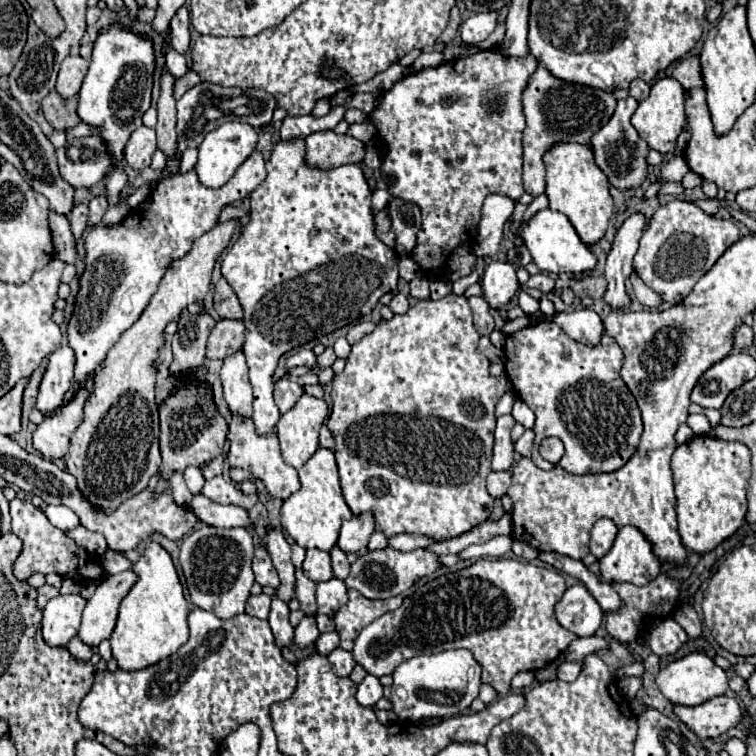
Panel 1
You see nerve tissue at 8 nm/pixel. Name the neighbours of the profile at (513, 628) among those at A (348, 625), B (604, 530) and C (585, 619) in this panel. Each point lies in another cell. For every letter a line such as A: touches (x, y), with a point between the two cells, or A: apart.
A: touches (374, 620)
B: apart
C: touches (557, 619)

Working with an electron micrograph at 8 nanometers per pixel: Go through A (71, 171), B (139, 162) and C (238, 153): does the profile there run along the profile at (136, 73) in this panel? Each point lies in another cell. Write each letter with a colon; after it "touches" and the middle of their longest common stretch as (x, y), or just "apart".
A: touches (107, 150)
B: touches (127, 141)
C: apart

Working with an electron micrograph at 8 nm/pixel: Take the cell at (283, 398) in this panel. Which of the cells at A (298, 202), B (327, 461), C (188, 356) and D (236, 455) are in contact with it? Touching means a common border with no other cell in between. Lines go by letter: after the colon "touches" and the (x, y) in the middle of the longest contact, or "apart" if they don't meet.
A: touches (274, 400)
B: apart
C: apart
D: apart

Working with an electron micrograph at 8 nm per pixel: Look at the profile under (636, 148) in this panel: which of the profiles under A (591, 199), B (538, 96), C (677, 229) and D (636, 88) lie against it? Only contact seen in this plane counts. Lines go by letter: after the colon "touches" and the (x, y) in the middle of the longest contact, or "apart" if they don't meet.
A: touches (598, 166)
B: touches (606, 122)
C: apart
D: touches (634, 98)

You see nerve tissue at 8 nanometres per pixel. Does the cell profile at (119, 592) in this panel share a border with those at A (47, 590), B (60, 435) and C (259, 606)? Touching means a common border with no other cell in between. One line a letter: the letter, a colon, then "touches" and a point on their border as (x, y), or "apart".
A: apart
B: apart
C: apart

